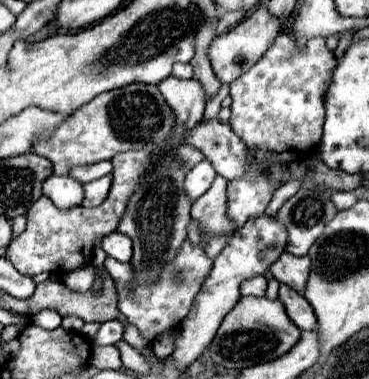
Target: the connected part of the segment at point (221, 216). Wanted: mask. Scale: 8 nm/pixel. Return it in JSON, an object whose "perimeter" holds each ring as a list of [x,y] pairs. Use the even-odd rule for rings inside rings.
{"perimeter":[[[216,175],[212,187],[206,195],[198,197],[192,203],[192,217],[198,219],[200,231],[208,231],[210,235],[230,235],[234,225],[226,217],[226,179]]]}

